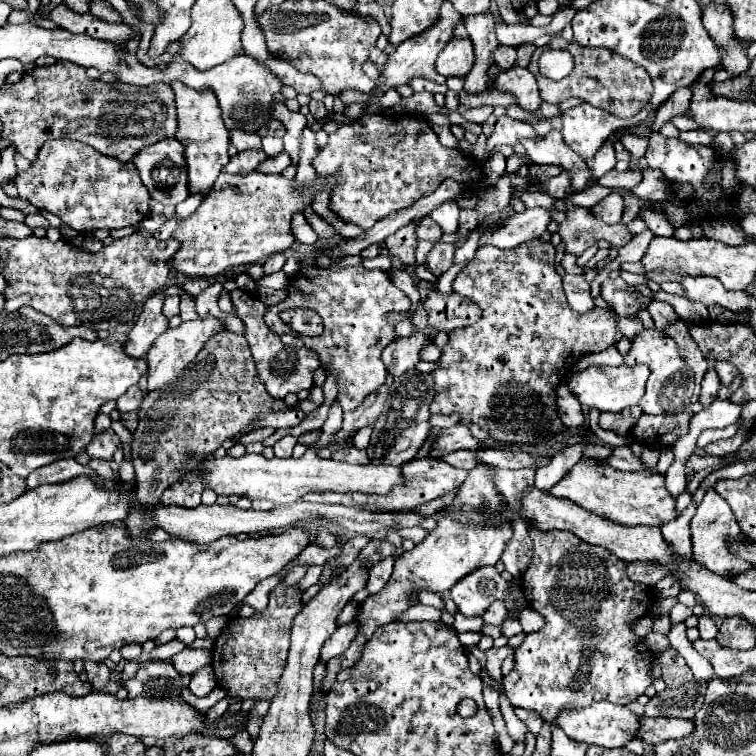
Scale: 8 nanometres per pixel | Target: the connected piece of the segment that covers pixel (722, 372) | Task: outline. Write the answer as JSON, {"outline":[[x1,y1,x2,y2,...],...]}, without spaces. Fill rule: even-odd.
{"outline":[[716,363,716,371,720,375,720,381,722,381,722,387,730,387,730,383,734,381,736,377,736,367,732,367,730,363]]}

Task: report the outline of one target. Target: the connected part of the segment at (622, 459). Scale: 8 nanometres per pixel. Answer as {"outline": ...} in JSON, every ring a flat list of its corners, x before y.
{"outline":[[616,447,610,457,598,459,600,465,612,465,614,469,624,469,624,471,634,471,634,469,644,469,640,463,640,457,636,457,630,447]]}

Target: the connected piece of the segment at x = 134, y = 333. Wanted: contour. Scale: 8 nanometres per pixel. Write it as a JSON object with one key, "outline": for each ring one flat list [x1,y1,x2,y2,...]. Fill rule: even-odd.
{"outline":[[156,293,144,303,144,309,136,325,128,333,128,343,124,345,128,355,142,357,152,347,156,337,168,331,168,319,162,313,162,301,164,301,164,293]]}

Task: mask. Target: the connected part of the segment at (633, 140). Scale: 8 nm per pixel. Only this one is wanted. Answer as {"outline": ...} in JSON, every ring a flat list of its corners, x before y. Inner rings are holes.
{"outline":[[624,135,622,139,622,145,626,147,626,150,632,159,642,159,644,153,646,153,646,147,648,147,648,137,638,137,638,135]]}

